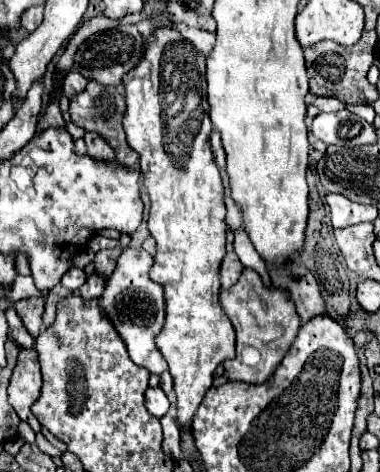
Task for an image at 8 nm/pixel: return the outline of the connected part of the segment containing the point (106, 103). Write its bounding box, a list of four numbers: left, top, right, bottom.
[69,81,139,167]

